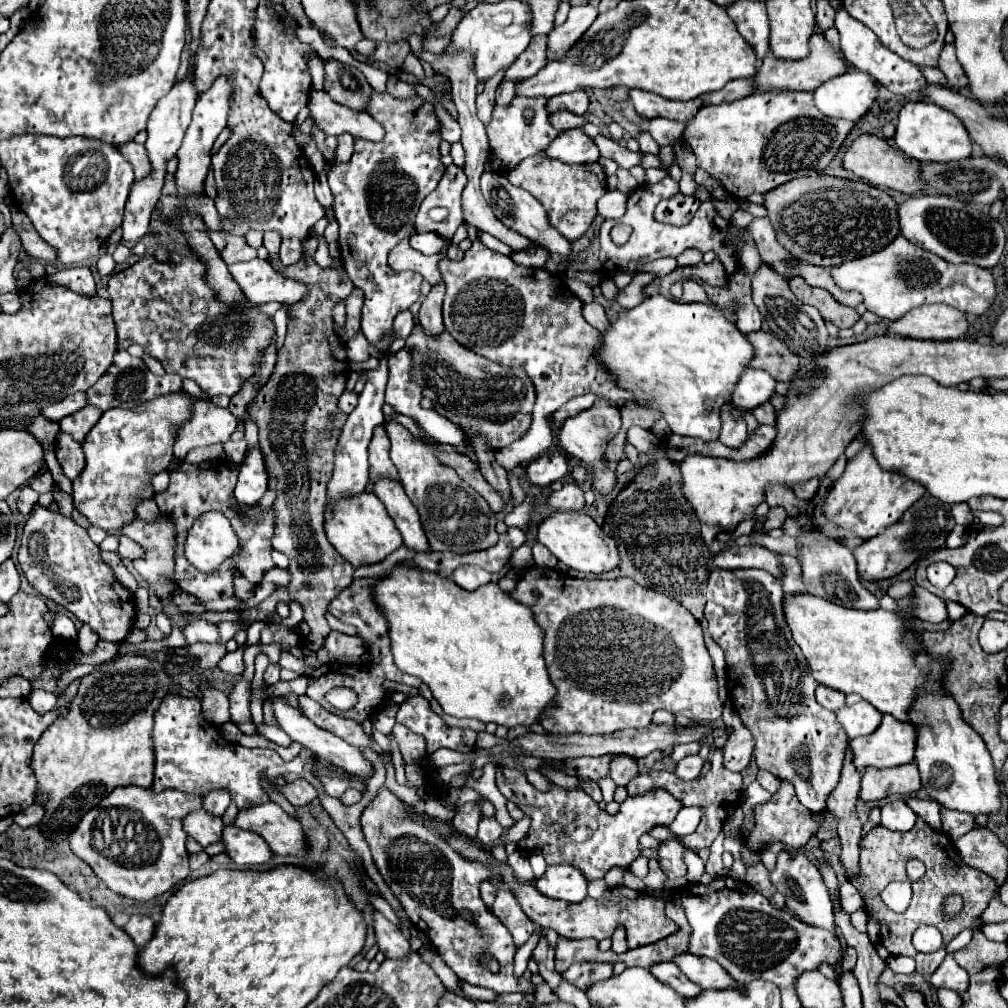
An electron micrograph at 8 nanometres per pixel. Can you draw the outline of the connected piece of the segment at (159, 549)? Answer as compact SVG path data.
M160 511L154 521L144 521L144 519L136 517L136 519L132 519L132 523L124 525L122 533L144 547L144 557L134 561L134 569L144 577L146 585L154 591L154 595L158 597L158 601L162 605L176 605L174 603L174 591L178 587L178 581L174 579L174 567L176 567L176 525L172 523L172 515L164 515Z

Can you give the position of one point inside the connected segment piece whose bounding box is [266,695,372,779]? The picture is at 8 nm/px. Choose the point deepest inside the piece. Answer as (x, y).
(299, 728)

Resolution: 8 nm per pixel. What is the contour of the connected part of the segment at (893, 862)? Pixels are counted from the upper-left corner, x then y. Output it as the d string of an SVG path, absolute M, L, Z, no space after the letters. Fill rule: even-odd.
M916 819L916 825L906 833L892 833L886 827L874 827L866 833L866 837L860 841L860 875L856 877L856 883L860 885L860 895L864 899L866 911L872 911L876 915L876 921L880 923L880 943L890 951L890 955L908 955L916 961L916 973L922 977L930 977L936 967L946 957L944 947L934 953L920 953L912 945L912 933L918 929L918 925L934 925L942 937L944 943L954 939L962 929L970 929L972 923L982 915L982 911L988 907L992 897L996 895L996 881L990 875L984 875L982 871L976 871L962 863L958 857L958 851L950 837L946 833L940 833L932 829L924 819ZM910 859L918 859L926 865L926 873L922 879L912 883L912 901L910 907L904 913L890 911L882 899L880 893L890 881L906 881L906 863ZM950 893L960 893L964 899L964 909L954 919L944 919L940 913L942 901Z

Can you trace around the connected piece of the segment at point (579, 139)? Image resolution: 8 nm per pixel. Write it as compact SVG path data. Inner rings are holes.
M580 129L562 131L544 153L550 159L560 159L562 163L594 163L600 157L594 141Z

